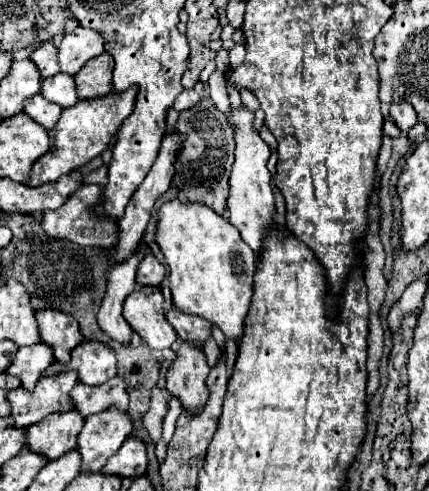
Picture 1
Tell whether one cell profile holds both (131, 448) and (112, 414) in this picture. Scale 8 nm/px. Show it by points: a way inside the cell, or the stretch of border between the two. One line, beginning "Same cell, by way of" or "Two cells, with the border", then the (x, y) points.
Two cells, with the border (102, 470), (108, 459), (113, 457), (118, 452), (118, 449), (122, 447), (122, 443), (131, 436)

